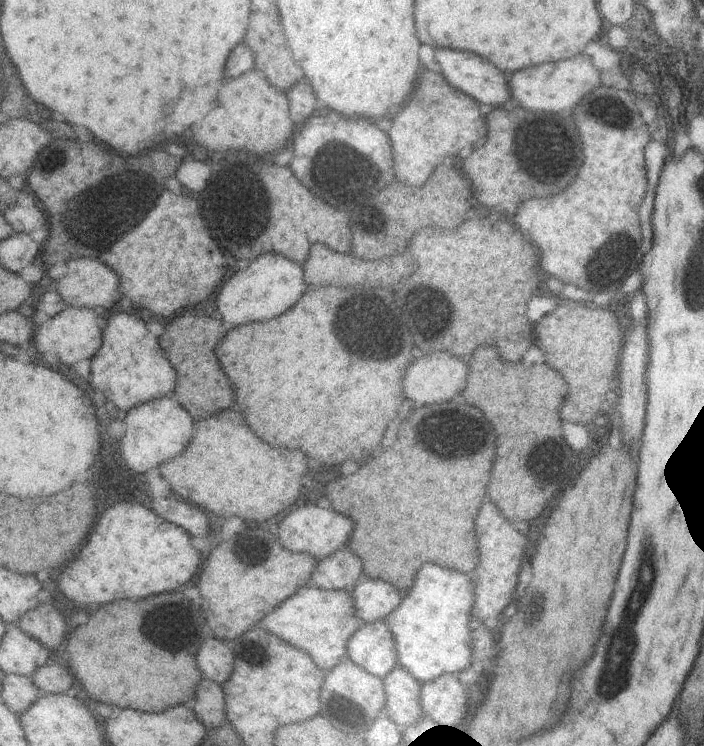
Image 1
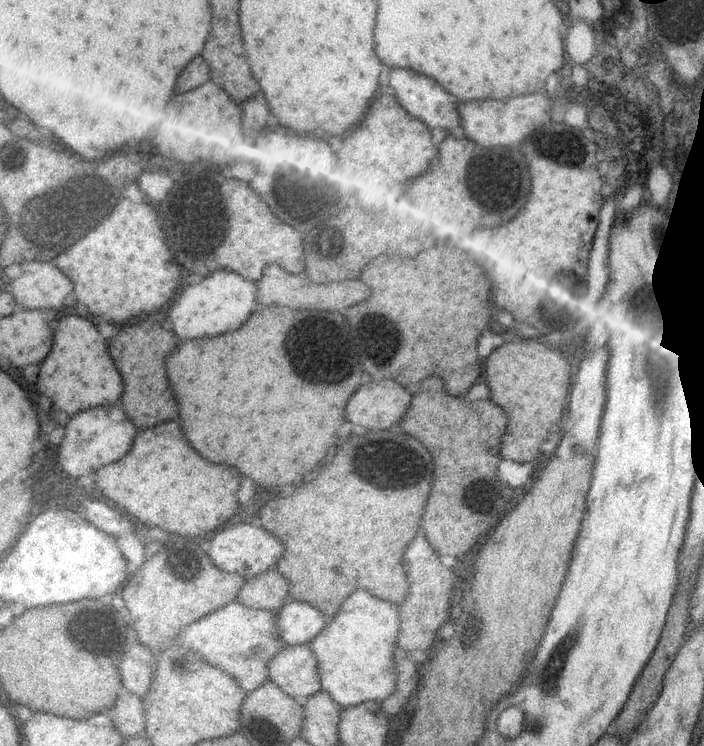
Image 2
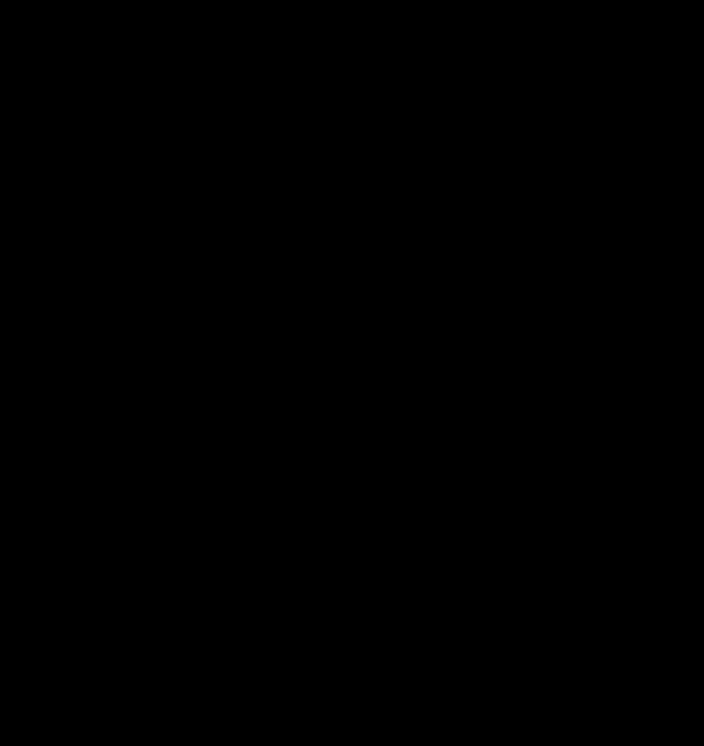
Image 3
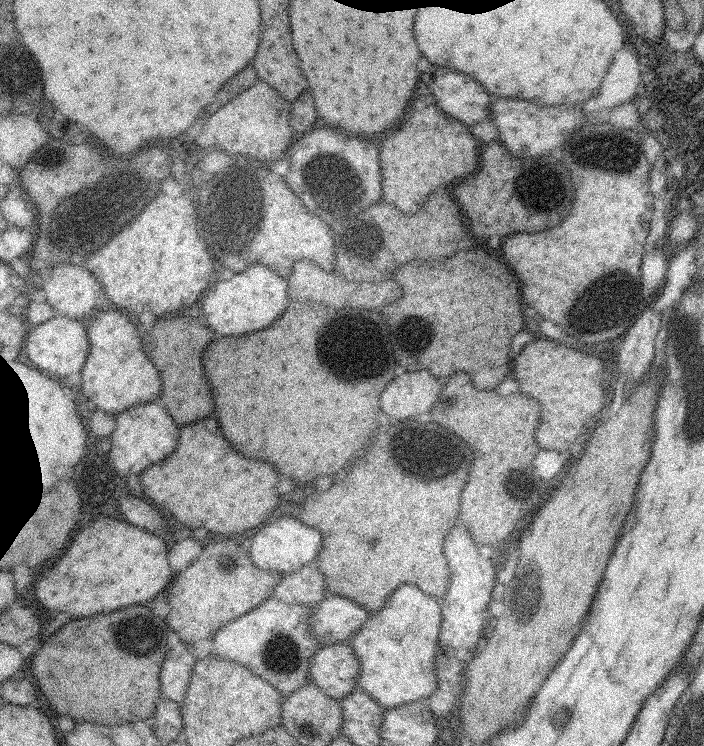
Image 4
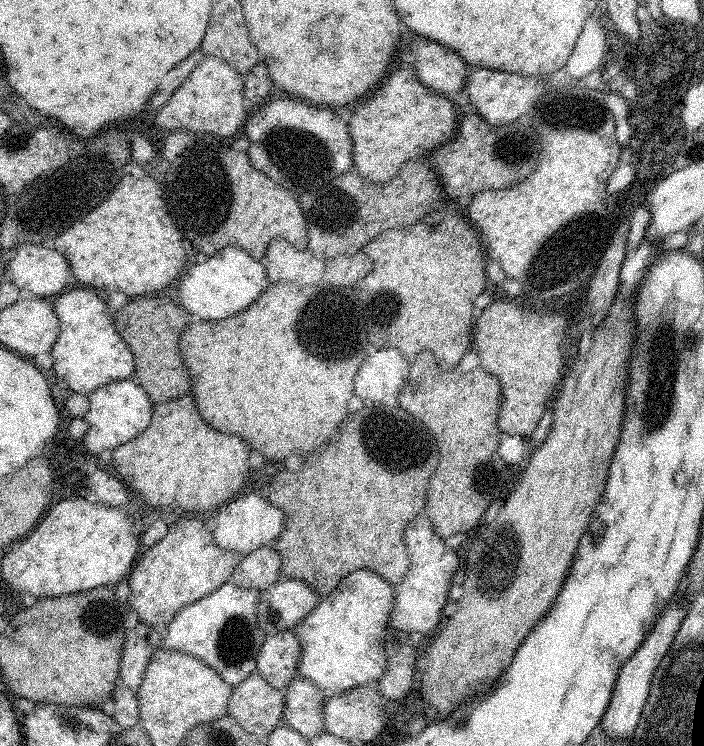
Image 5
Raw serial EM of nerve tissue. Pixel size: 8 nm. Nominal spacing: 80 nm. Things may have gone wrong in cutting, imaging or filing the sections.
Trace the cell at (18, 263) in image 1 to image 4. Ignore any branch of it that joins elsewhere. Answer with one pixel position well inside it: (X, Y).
(15, 242)

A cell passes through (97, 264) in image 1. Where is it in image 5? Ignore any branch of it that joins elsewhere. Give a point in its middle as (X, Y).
(40, 269)

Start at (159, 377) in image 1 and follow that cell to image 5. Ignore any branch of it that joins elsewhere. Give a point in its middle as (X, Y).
(92, 353)

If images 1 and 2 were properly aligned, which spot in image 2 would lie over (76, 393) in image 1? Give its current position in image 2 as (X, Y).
(26, 396)

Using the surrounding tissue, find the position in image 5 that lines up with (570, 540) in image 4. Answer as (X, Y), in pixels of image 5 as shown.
(541, 525)

